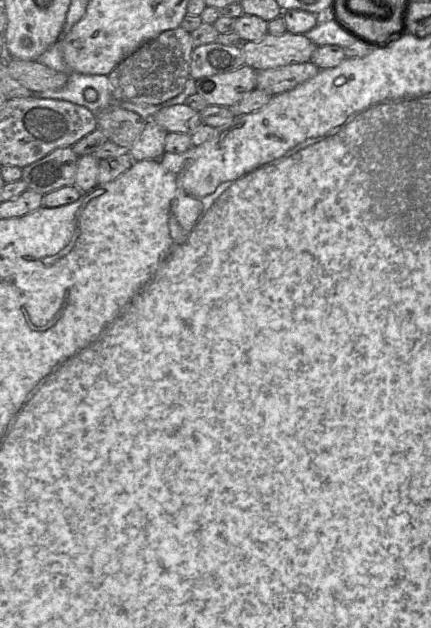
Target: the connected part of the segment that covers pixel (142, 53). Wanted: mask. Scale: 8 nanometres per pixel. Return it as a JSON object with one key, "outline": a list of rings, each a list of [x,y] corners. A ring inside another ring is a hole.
{"outline":[[[182,27],[163,31],[141,45],[107,75],[112,96],[138,105],[161,104],[176,97],[190,78],[193,49],[191,34]]]}

